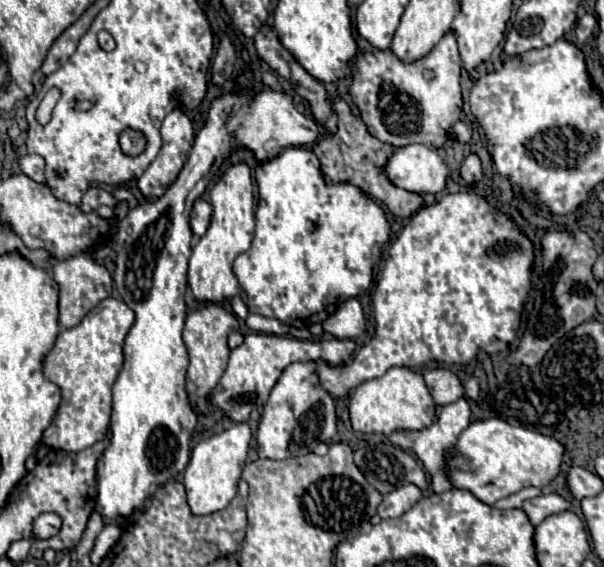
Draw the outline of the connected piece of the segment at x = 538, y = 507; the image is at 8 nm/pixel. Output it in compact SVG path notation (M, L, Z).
M548 493L548 495L538 495L534 499L526 499L520 509L528 515L528 519L530 519L532 525L538 525L546 517L570 509L570 503L564 501L558 493Z

